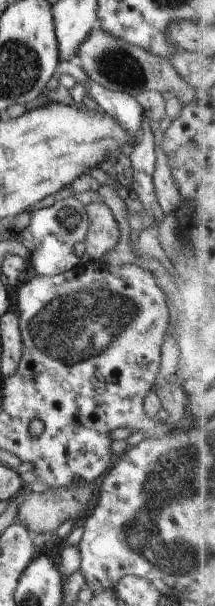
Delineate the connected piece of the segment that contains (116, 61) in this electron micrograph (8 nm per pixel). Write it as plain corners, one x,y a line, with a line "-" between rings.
96,27
82,42
75,62
84,70
90,81
110,91
122,92
132,98
148,90
168,92
176,96
175,106
178,108
188,105
193,100
195,90
178,77
170,62
113,38

